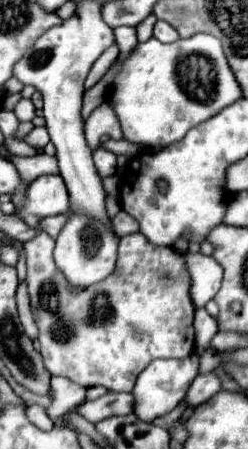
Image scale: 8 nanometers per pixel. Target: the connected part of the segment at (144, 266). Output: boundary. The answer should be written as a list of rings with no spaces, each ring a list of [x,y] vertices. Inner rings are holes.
[[[44,232],[24,244],[26,266],[28,266],[26,282],[28,282],[28,294],[30,294],[30,300],[32,300],[32,312],[34,312],[38,330],[40,330],[40,334],[38,334],[38,340],[40,340],[40,346],[42,346],[40,348],[40,354],[44,358],[44,366],[48,368],[48,372],[52,376],[66,376],[72,382],[82,384],[86,388],[90,388],[90,386],[104,386],[104,388],[108,388],[112,392],[132,392],[132,386],[136,384],[138,374],[152,360],[156,360],[156,358],[186,358],[194,350],[194,326],[192,326],[192,320],[194,320],[194,304],[192,304],[190,292],[188,292],[188,288],[190,288],[190,276],[186,272],[182,254],[178,254],[174,248],[168,248],[168,246],[152,246],[148,242],[148,238],[144,238],[144,234],[140,234],[140,232],[128,234],[128,236],[120,238],[118,260],[116,260],[114,272],[104,282],[98,282],[96,286],[88,286],[88,290],[76,290],[76,288],[68,286],[68,280],[64,278],[64,274],[60,274],[60,270],[56,270],[56,264],[54,264],[54,258],[52,258],[52,250],[54,250],[54,238],[50,238]]]

